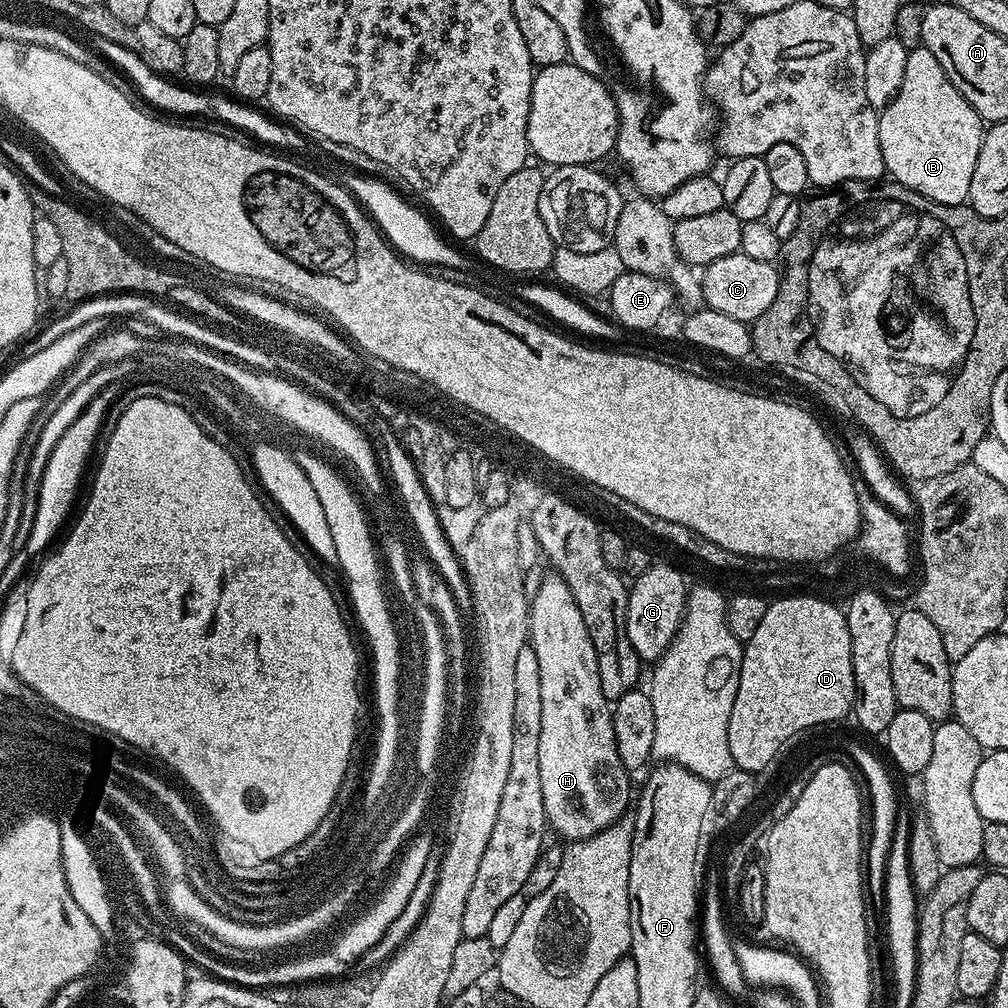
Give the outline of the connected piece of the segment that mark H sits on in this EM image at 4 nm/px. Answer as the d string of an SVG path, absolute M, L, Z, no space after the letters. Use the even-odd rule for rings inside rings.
M549 574L540 585L530 600L530 611L528 613L528 634L530 647L534 654L538 654L538 679L542 682L542 735L538 738L538 770L542 777L542 798L544 799L544 814L546 824L564 839L564 842L575 842L578 840L589 840L602 830L611 828L613 824L621 819L624 811L629 811L630 801L634 792L628 789L630 774L622 766L622 758L618 758L618 746L614 742L614 722L612 721L613 705L602 694L602 682L598 674L598 658L594 650L594 642L590 638L590 630L586 630L586 618L582 618L582 610L578 610L578 602L574 602L574 594L570 594L570 586L562 577Z

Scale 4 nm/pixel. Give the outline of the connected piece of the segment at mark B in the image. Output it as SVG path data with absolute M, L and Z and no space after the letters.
M921 46L909 51L902 86L897 96L883 107L879 118L878 142L882 146L884 170L895 183L939 204L967 201L986 124L974 106L962 98L930 50Z

